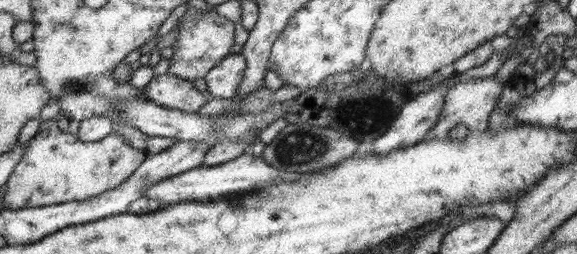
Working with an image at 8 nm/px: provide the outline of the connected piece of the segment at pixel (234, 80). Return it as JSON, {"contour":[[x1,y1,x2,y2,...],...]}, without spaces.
{"contour":[[229,54,205,77,211,98,231,99,238,93,247,63,243,54]]}

